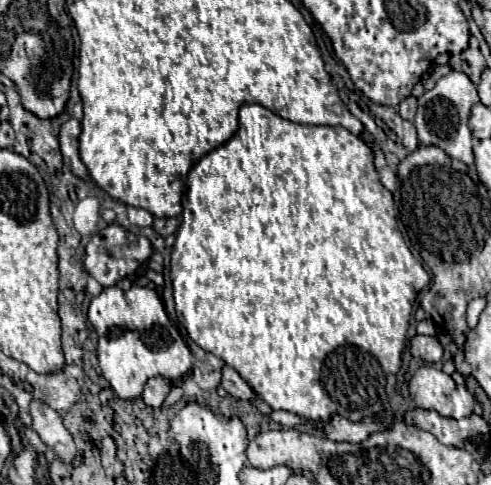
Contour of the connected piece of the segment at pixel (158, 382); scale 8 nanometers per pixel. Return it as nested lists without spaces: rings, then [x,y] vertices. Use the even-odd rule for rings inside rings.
[[[153,377],[153,379],[149,379],[145,383],[143,399],[151,407],[161,407],[169,391],[171,391],[171,379],[167,379],[167,377]]]

